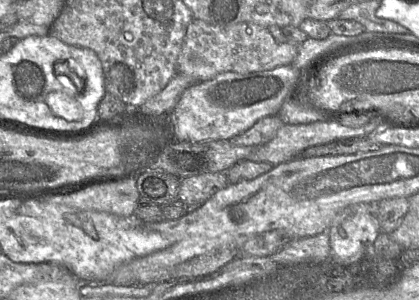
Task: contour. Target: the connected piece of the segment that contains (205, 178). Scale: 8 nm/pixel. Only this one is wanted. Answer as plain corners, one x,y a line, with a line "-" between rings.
226,172
203,173
181,179
179,200
183,203
203,204
229,184

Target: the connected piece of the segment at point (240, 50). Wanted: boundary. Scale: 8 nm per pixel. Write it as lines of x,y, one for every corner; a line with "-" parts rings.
193,19
187,27
178,56
177,73
190,77
194,82
202,82
224,72
246,74
290,65
297,53
297,44
279,43
267,28
254,23
242,22
232,27
219,27

